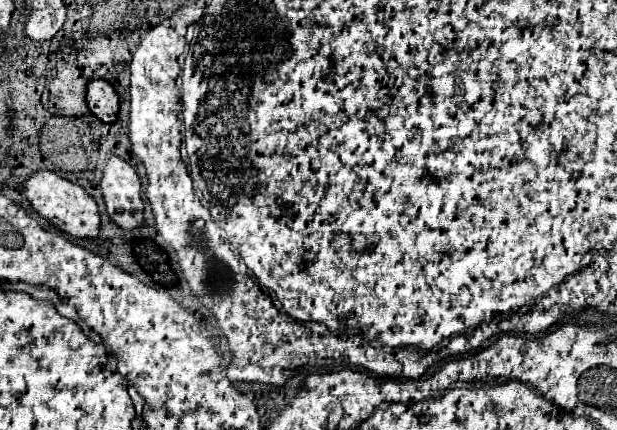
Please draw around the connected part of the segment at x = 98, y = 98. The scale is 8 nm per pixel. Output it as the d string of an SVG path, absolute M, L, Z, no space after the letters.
M93 79L87 91L87 105L103 123L115 123L119 113L119 95L105 79Z

